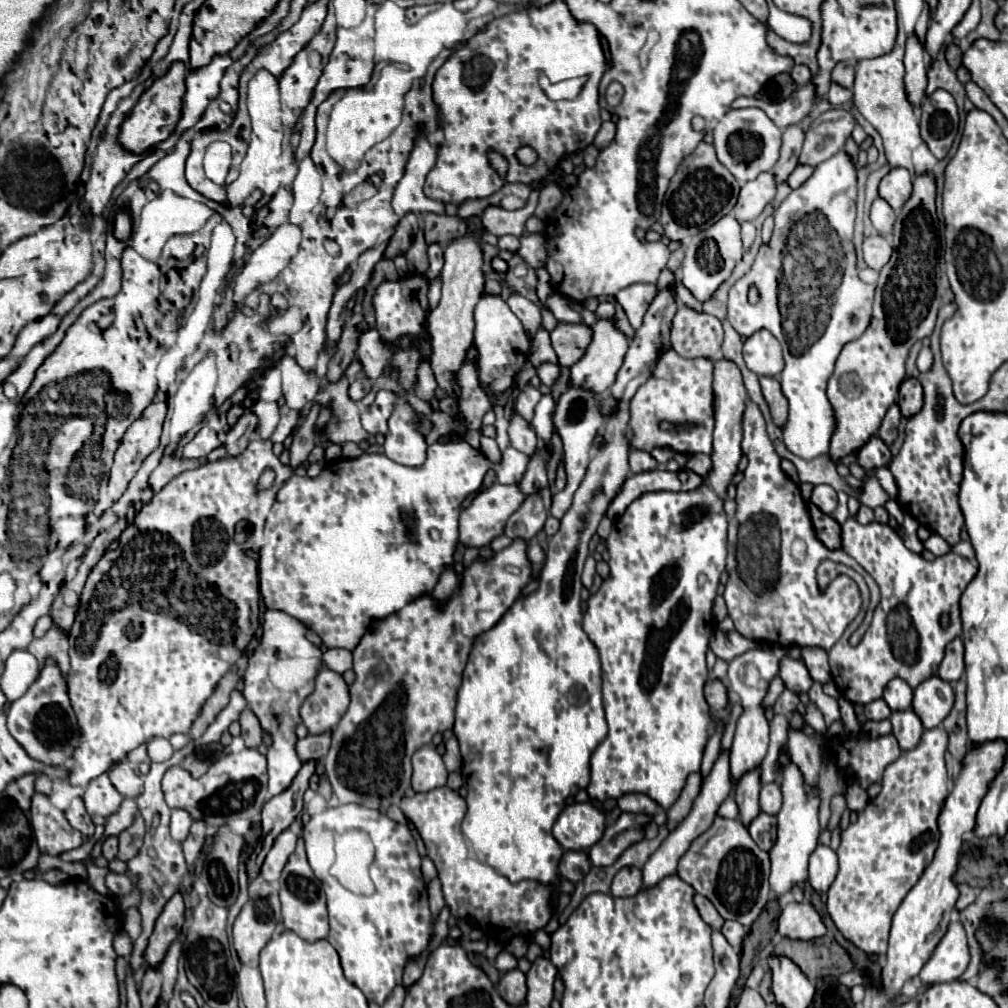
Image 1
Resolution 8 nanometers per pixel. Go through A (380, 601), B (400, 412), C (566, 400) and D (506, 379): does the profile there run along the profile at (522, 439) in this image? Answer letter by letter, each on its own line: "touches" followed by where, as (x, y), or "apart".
A: touches (519, 451)
B: apart
C: apart
D: apart

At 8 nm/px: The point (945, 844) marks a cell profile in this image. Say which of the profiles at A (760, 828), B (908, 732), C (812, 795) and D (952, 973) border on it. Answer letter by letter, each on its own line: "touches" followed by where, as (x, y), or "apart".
A: apart
B: apart
C: apart
D: touches (936, 946)

